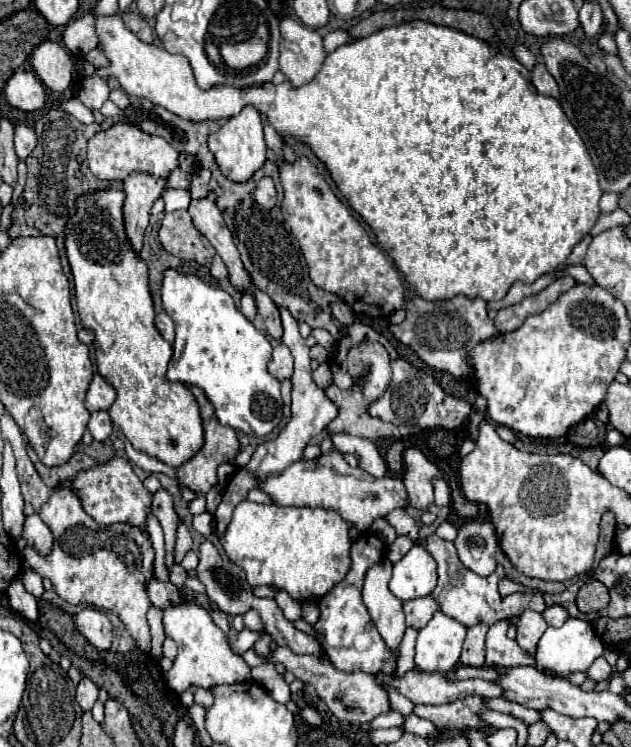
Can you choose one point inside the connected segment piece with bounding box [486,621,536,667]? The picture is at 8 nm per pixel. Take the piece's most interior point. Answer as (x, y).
(500, 650)

